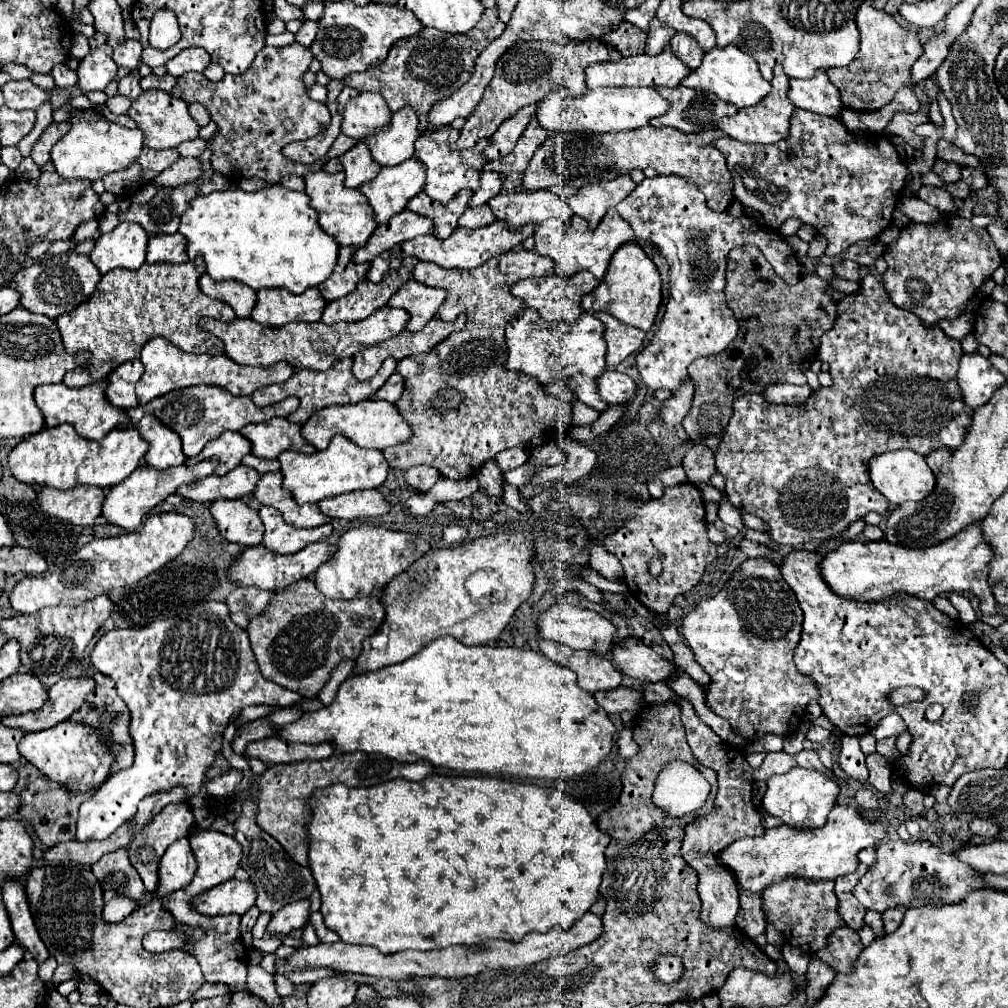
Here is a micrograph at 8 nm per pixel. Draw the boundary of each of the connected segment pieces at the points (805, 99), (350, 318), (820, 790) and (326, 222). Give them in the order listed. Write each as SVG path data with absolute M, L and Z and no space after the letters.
M816 70L810 80L790 80L788 98L796 108L810 110L816 114L838 116L842 112L836 86L828 80L826 72L820 70Z
M412 256L404 258L398 270L388 270L384 274L382 282L360 280L348 296L326 304L322 312L322 322L332 326L336 322L358 322L368 318L374 310L386 306L388 298L410 280L416 262L418 260Z
M794 766L786 774L772 776L768 780L768 790L764 794L762 806L768 814L780 818L788 826L796 828L820 828L826 822L828 812L836 806L836 798L840 794L840 786L836 780L826 778L818 770L806 770Z
M324 170L306 174L304 176L304 192L310 198L310 206L318 212L318 224L324 228L326 234L330 234L340 246L364 246L368 238L372 236L372 230L376 228L376 220L372 218L372 210L364 198L354 188L344 188L344 172L338 174L328 174Z

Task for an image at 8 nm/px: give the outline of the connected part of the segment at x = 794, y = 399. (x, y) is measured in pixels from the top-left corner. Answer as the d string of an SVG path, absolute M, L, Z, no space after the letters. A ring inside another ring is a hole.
M768 384L766 390L762 392L764 400L770 404L800 404L804 402L804 398L808 398L808 394L812 392L812 388L808 384L804 386L794 386L794 384Z

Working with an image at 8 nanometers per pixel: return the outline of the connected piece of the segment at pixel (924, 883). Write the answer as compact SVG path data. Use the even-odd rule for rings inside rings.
M888 840L878 850L878 860L854 886L854 896L864 904L866 910L886 912L890 908L922 908L922 906L944 906L958 904L970 892L990 888L982 874L972 870L968 864L952 858L952 854L940 850L928 840Z

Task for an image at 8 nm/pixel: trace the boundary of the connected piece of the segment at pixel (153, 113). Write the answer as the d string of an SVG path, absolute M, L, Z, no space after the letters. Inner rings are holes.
M148 90L144 94L140 94L140 98L136 98L130 106L128 116L138 124L138 128L144 134L144 144L148 148L154 150L166 150L166 148L176 148L178 144L182 144L184 140L190 138L198 138L198 126L196 122L192 122L192 116L188 114L188 104L180 98L172 98L166 92L158 92L158 90Z

